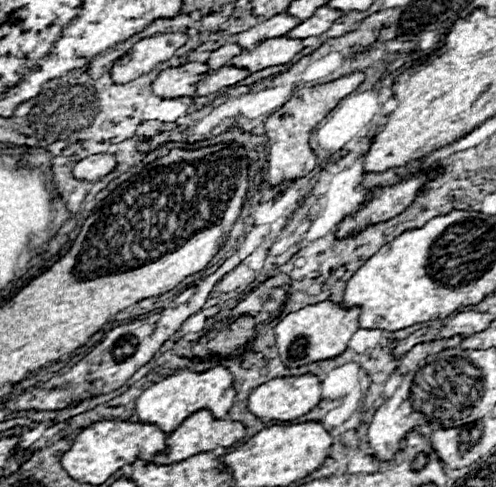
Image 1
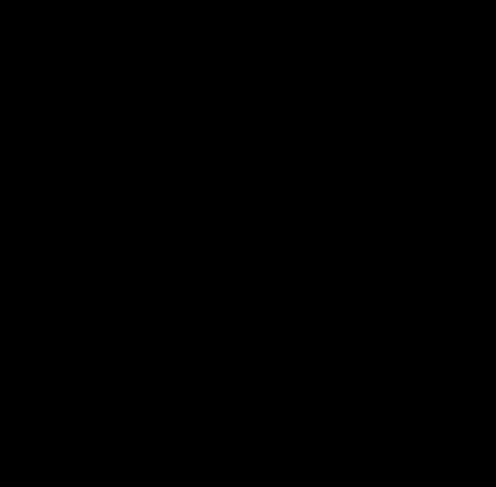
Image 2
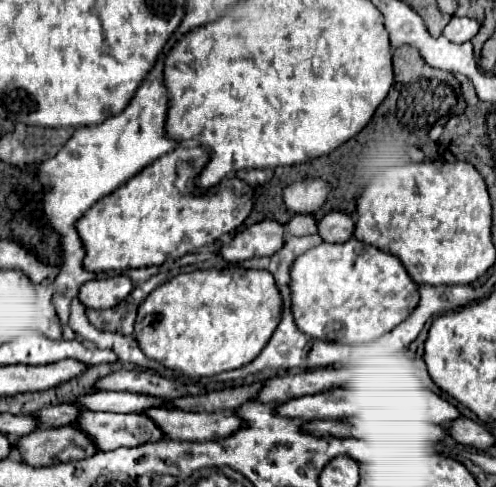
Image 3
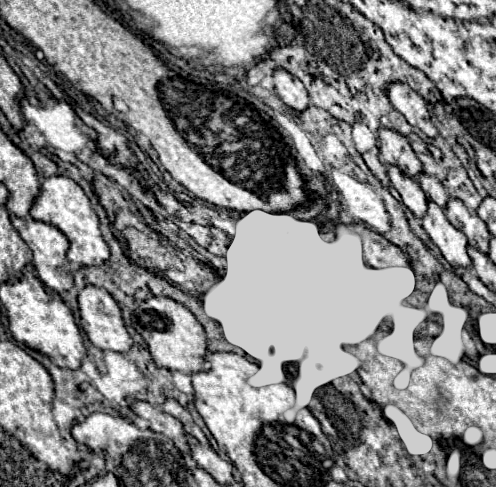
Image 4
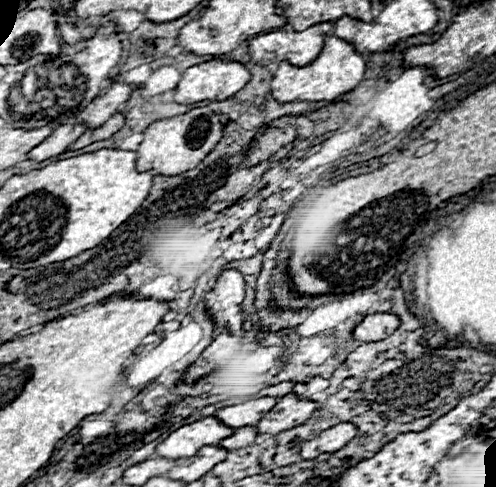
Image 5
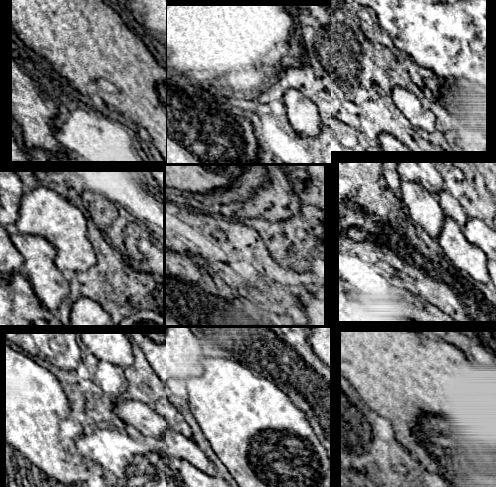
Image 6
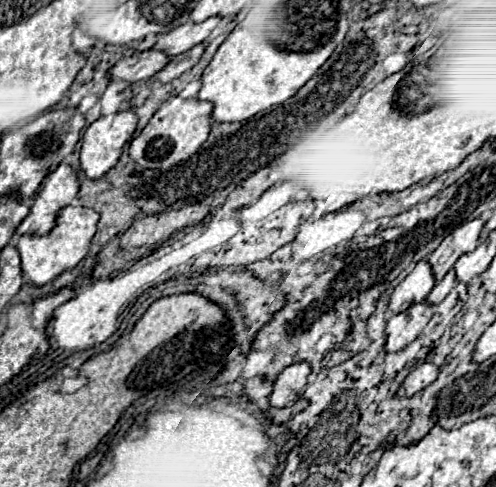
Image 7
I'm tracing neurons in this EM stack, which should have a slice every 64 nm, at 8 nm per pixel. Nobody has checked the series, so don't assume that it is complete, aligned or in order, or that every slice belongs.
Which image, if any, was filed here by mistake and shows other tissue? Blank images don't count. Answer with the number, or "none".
3

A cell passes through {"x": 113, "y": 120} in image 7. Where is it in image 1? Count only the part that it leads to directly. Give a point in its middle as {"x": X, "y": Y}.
{"x": 286, "y": 398}

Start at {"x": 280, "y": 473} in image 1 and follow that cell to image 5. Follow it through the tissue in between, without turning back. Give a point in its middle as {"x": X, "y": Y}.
{"x": 234, "y": 14}

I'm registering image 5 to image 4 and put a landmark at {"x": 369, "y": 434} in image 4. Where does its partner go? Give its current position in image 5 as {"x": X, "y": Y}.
{"x": 33, "y": 311}

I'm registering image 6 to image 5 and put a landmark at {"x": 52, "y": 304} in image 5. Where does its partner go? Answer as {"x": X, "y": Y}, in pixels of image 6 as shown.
{"x": 366, "y": 424}

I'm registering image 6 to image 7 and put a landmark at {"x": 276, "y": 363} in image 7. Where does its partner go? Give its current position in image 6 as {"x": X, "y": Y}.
{"x": 292, "y": 141}

